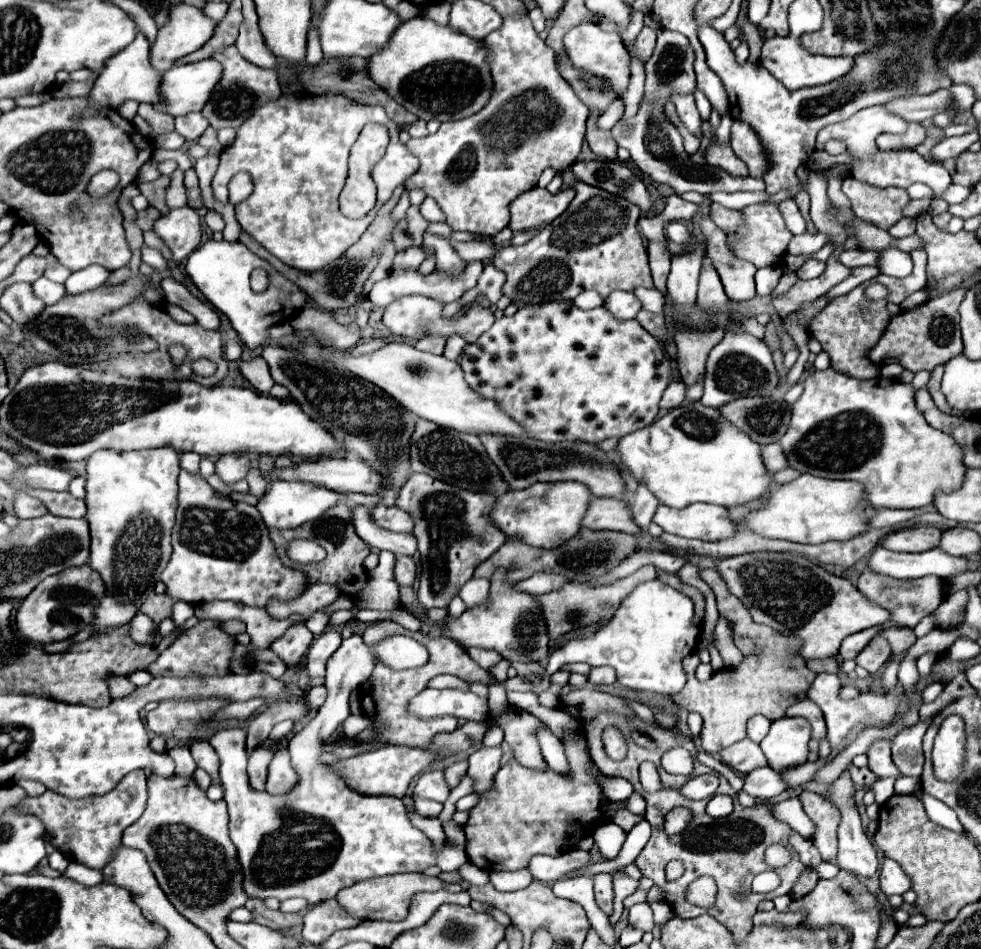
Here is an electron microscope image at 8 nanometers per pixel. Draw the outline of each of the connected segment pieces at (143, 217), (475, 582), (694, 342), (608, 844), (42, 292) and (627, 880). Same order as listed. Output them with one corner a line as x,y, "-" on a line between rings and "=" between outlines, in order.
148,206
146,210
138,212
138,220
136,220
136,224
138,224
142,230
152,230
152,228
154,228
154,222
156,222
158,218
160,218
160,212
158,212
156,208
=
472,578
472,580
468,580
462,586
458,596
466,604
466,608
488,604
488,580
486,578
=
676,330
676,360
678,370
686,386
692,386
698,382
698,378
704,374
704,362
708,358
708,352
720,342
722,330
712,332
688,332
688,330
=
608,822
608,824
602,824
600,828
596,828
592,838
594,838
594,844
598,846
598,850
606,858
616,858
616,854
620,852
620,848
626,840
626,834
616,824
=
38,278
38,280
32,284
32,290
34,290
34,294
36,294
46,306
56,304
56,302
66,294
66,290
64,290
62,284
50,282
48,278
=
618,868
616,872
612,872
612,876
614,876
614,894
616,894
616,896
614,896
614,914
610,916
610,924
614,926
614,924
618,922
622,910
624,910
622,900
636,890
638,880
634,880
634,878
630,878
630,876
624,876
624,874
622,874
622,868

